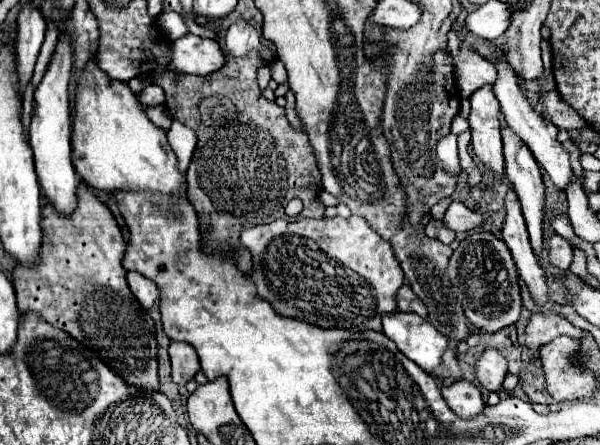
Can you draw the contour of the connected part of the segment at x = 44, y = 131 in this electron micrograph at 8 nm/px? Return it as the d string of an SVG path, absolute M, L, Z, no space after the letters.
M66 35L60 37L52 61L38 89L34 91L34 113L30 125L30 145L34 151L36 175L40 183L42 197L60 215L70 215L76 209L78 179L72 165L72 145L70 145L70 107L68 107L68 83L72 75L72 47Z

